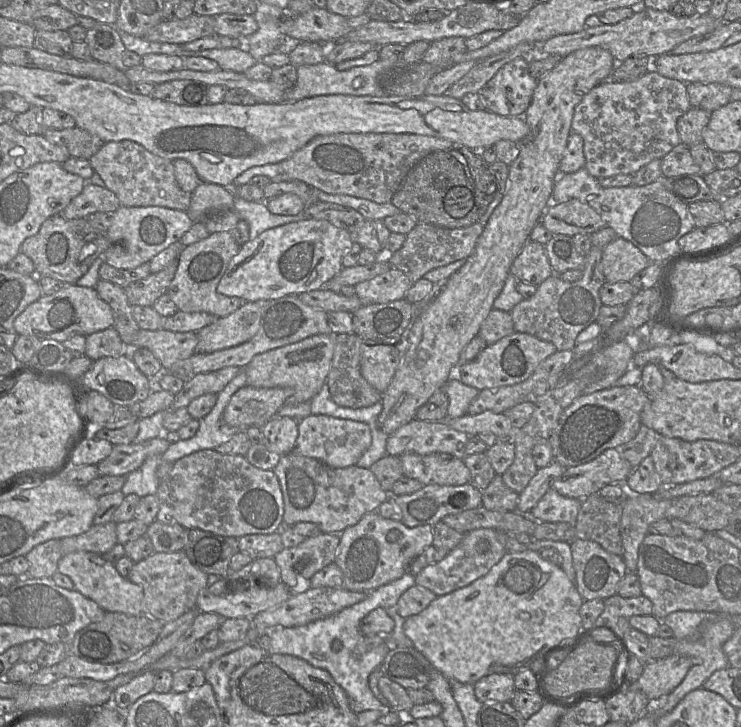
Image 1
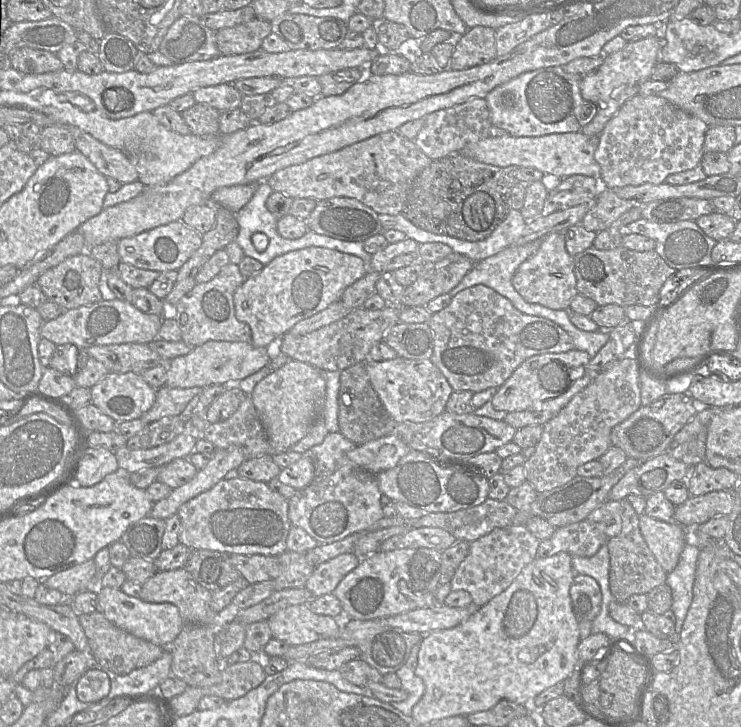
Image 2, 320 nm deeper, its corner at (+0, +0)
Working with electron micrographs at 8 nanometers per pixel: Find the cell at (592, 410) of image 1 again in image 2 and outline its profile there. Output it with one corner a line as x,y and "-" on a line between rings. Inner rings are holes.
666,393
648,406
641,406
611,432
611,444
623,450
628,458
640,462
666,453
674,436
699,411
699,404
688,393

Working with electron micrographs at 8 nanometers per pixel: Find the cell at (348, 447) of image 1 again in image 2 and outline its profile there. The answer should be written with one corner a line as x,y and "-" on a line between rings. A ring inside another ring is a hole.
396,434
356,445
348,457
361,468
378,475
394,468
399,460
412,449

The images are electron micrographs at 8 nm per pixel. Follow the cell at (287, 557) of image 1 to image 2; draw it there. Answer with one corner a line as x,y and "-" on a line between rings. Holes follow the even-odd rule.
354,553
340,554
317,565
305,588
314,598
334,593
341,580
358,565
359,559

